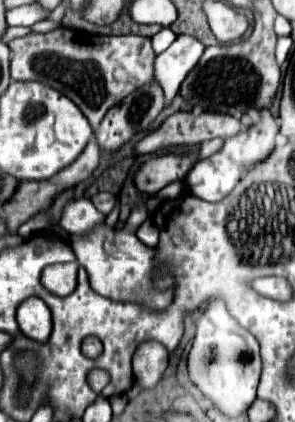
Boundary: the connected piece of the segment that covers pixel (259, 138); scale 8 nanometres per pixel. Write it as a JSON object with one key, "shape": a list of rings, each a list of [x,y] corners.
{"shape":[[[268,109],[262,111],[262,117],[258,123],[250,125],[248,129],[240,131],[238,135],[226,139],[222,151],[218,151],[216,155],[204,159],[204,161],[198,161],[186,176],[186,183],[190,193],[204,201],[220,201],[224,199],[232,189],[234,185],[240,181],[240,177],[244,175],[244,171],[248,167],[254,167],[256,163],[264,161],[270,151],[274,149],[274,137],[278,133],[278,127],[276,127],[276,117],[272,117],[272,113]]]}

